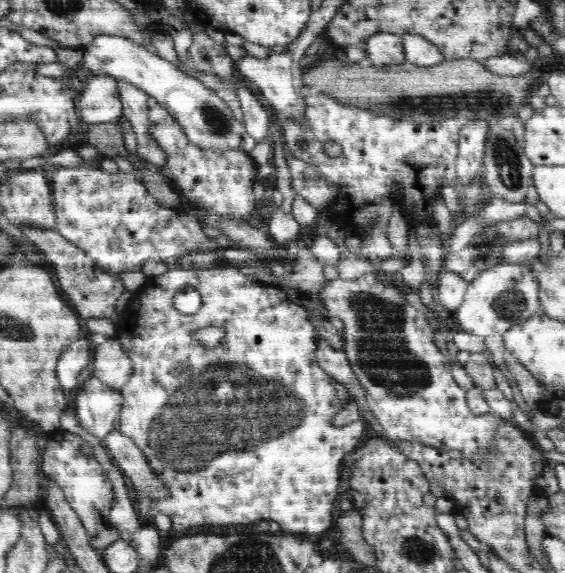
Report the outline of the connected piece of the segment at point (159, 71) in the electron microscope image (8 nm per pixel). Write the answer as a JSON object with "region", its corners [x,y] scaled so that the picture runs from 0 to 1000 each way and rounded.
{"region":[[[182,61],[172,65],[159,82],[152,82],[147,117],[161,131],[193,131],[255,157],[280,183],[301,195],[304,206],[324,222],[329,241],[358,262],[384,258],[441,267],[453,255],[434,220],[418,209],[414,195],[379,157],[283,101],[271,86],[241,79],[212,63]]]}

